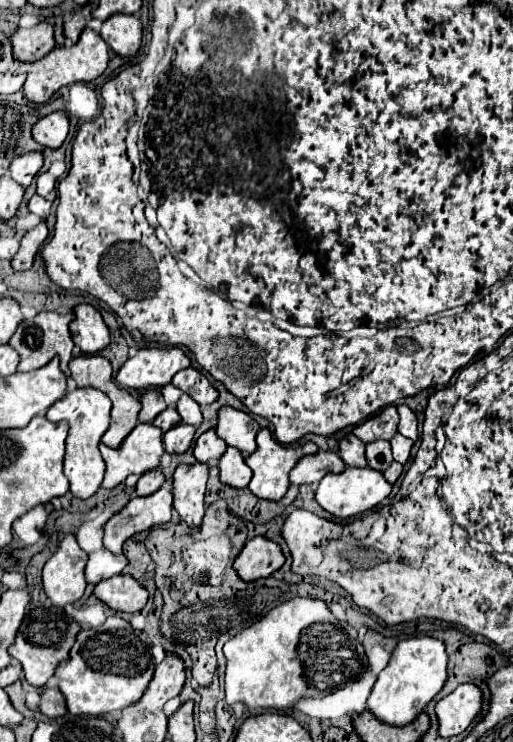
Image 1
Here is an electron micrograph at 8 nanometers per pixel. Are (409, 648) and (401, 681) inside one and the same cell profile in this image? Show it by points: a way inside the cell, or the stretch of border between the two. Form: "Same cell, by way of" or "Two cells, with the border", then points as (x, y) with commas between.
Same cell, by way of (409, 659), (406, 676)

